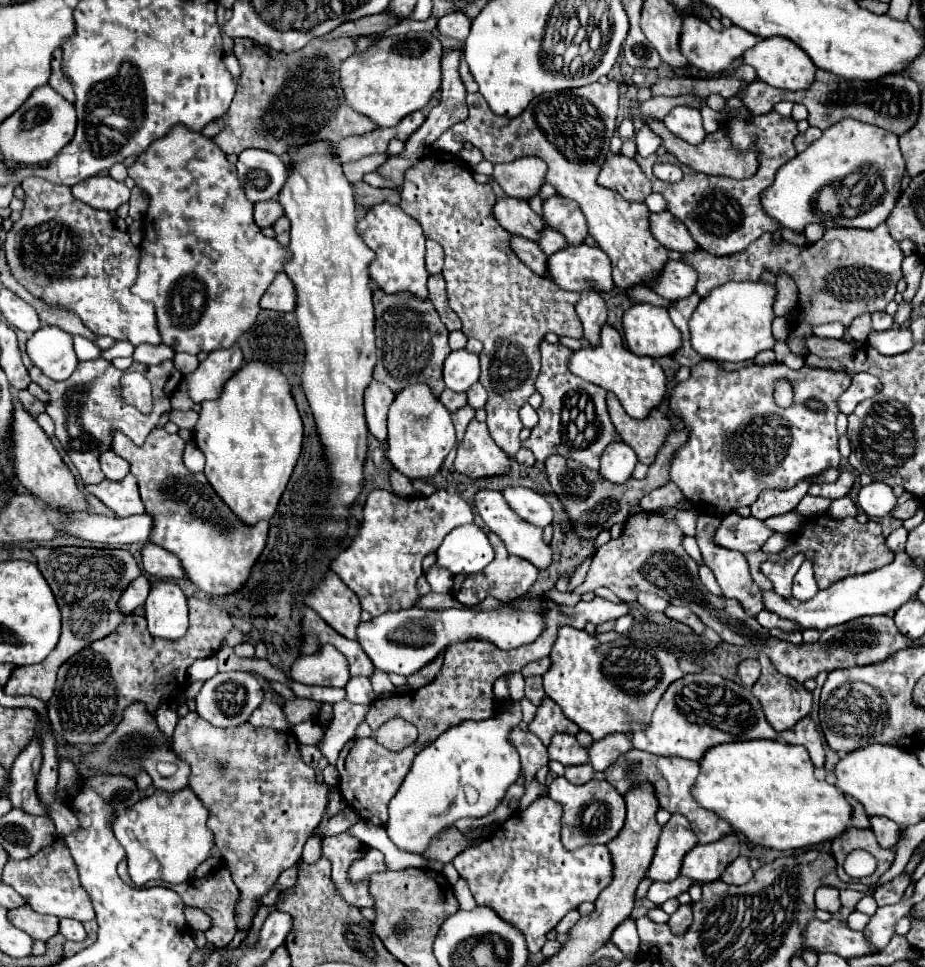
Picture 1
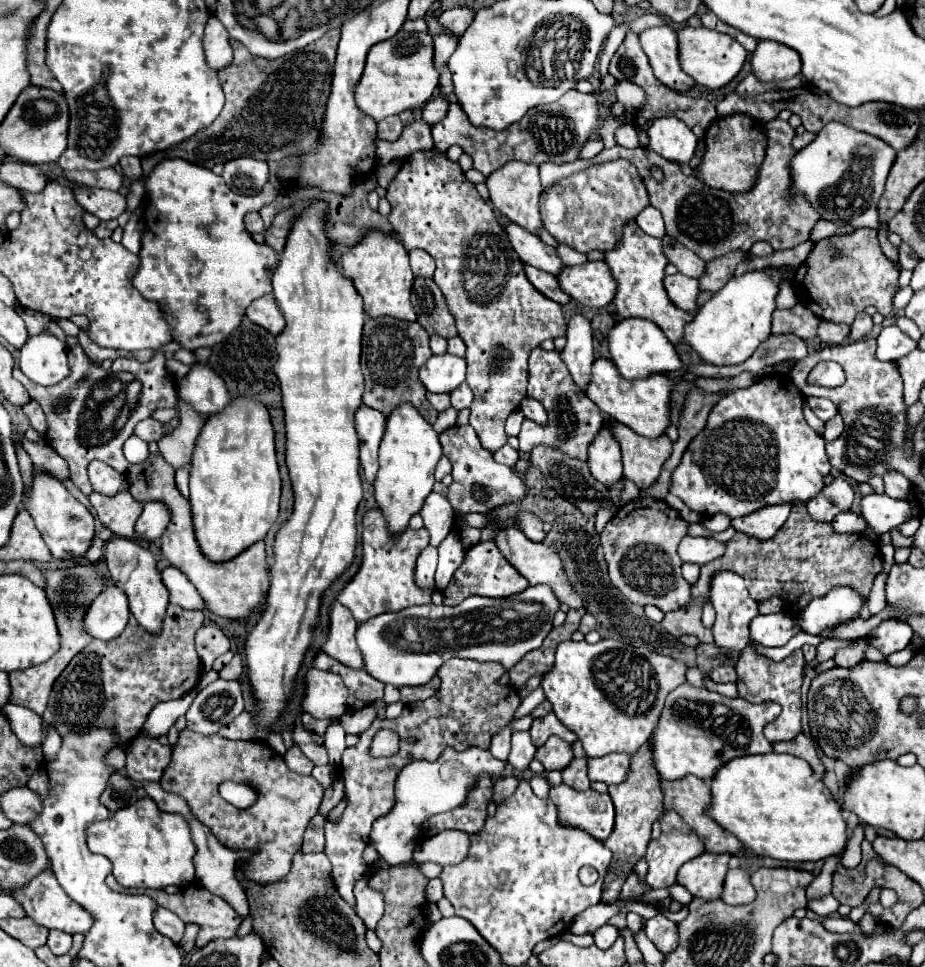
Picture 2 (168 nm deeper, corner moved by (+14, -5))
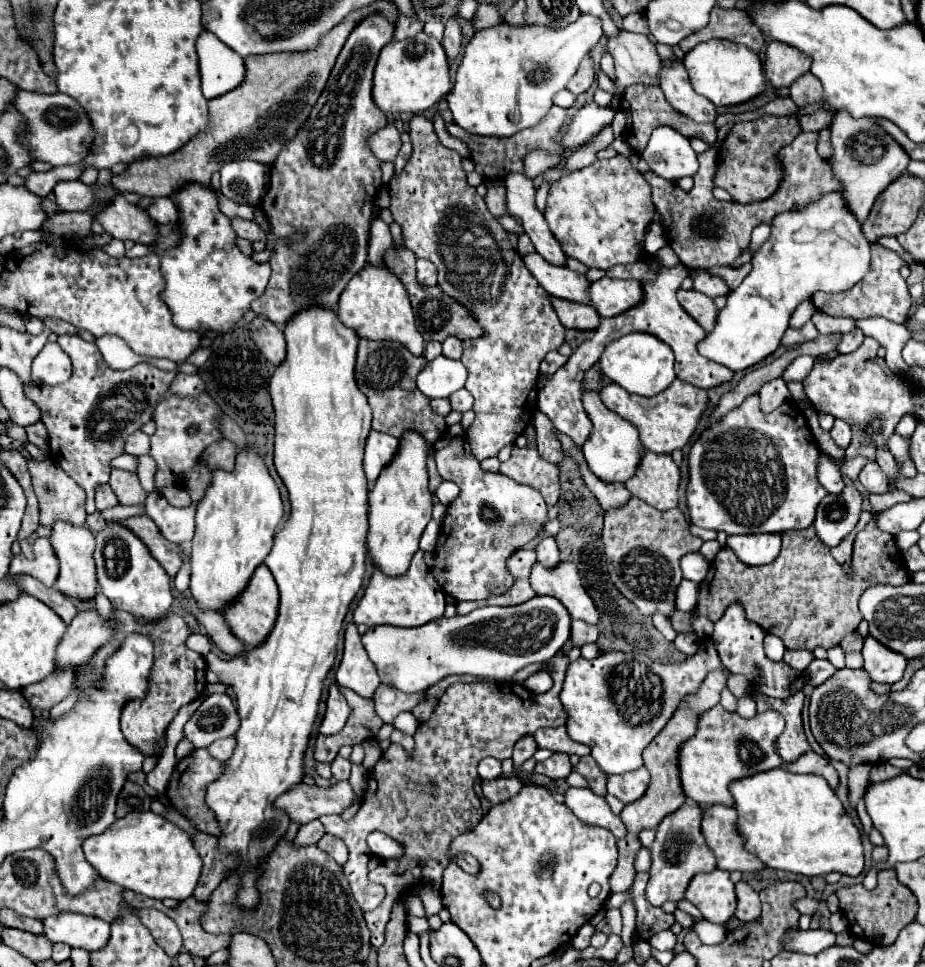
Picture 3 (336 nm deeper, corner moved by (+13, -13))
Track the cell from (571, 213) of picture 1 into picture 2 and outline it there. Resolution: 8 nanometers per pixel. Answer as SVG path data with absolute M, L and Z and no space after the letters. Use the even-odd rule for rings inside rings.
M611 160L593 164L553 186L543 190L539 208L543 226L561 244L571 246L577 252L607 252L617 246L623 234L623 226L637 218L637 214L649 206L649 194L637 168L627 160Z

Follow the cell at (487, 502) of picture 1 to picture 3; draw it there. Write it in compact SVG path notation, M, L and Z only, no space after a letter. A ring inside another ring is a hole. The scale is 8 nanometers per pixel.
M536 562L530 570L530 586L536 594L542 594L542 580L544 594L556 596L566 606L572 618L586 620L588 624L598 622L598 610L592 598L586 594L582 580L578 576L578 568L574 568L574 564L560 562L558 568L542 568L542 564Z

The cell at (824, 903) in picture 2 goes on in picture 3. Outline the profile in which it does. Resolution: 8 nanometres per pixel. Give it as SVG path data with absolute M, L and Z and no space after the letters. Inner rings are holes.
M802 898L802 900L798 900L794 906L798 908L800 914L810 914L810 916L814 916L814 914L818 912L818 908L820 908L820 900L814 900L814 898Z

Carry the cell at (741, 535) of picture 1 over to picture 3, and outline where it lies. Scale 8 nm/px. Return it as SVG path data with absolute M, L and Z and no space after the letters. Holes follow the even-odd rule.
M690 552L688 556L682 556L680 566L682 566L684 578L688 578L692 582L702 582L710 568L710 562L700 552Z

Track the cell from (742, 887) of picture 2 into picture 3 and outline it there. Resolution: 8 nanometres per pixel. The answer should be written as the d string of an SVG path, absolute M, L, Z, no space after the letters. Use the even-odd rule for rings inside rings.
M738 882L736 884L736 898L738 898L738 906L736 906L736 918L742 922L752 922L760 916L760 898L758 892L754 892L746 882Z

